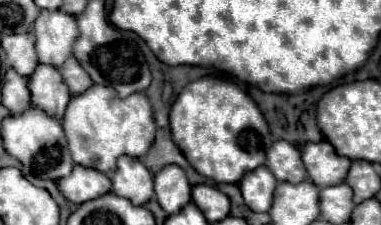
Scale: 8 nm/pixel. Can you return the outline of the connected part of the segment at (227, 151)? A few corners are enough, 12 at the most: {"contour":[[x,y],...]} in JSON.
{"contour":[[215,76],[189,82],[171,134],[189,164],[237,184],[273,142],[259,106]]}

